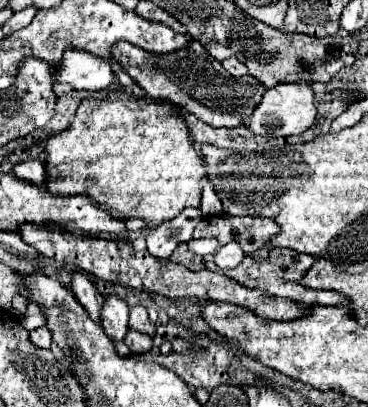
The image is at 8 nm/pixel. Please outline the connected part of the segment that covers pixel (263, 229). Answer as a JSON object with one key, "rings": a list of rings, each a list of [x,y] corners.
{"rings":[[[213,216],[203,218],[201,224],[197,224],[193,238],[201,236],[213,236],[219,240],[219,246],[227,244],[229,240],[235,240],[241,244],[243,252],[251,256],[257,248],[267,246],[275,234],[279,232],[279,226],[271,218],[253,218],[253,216]]]}

